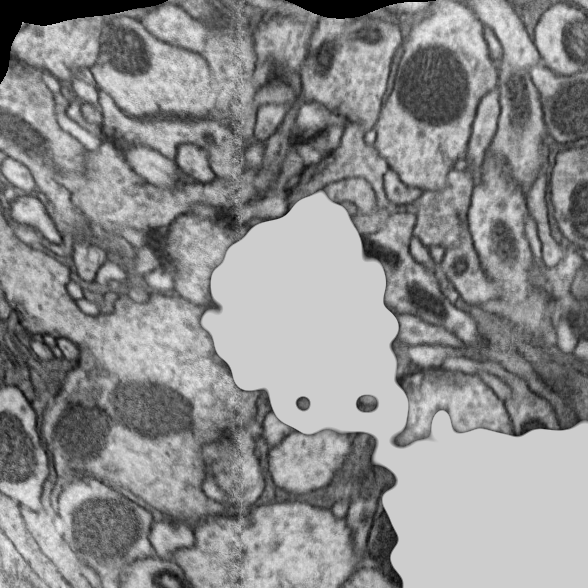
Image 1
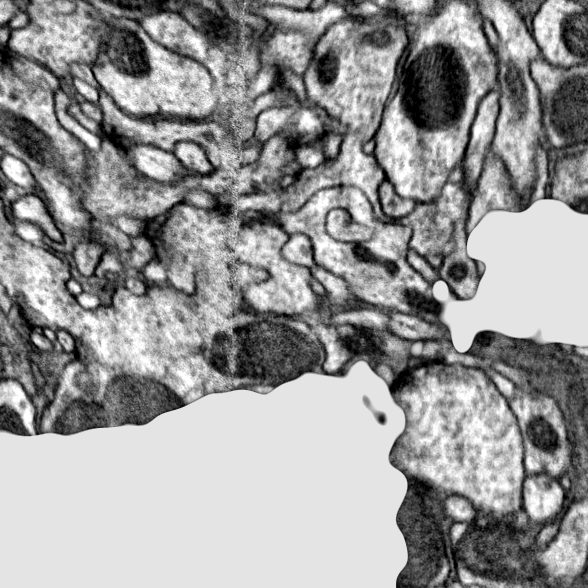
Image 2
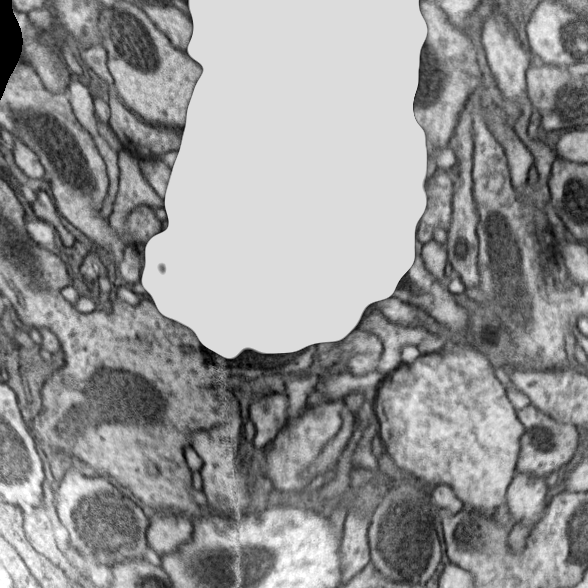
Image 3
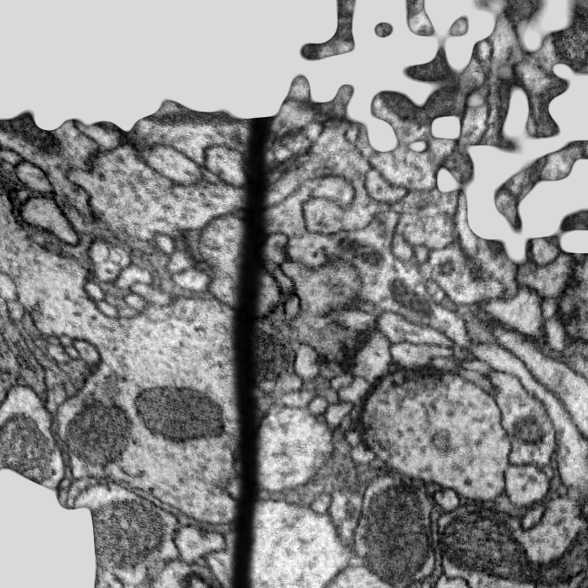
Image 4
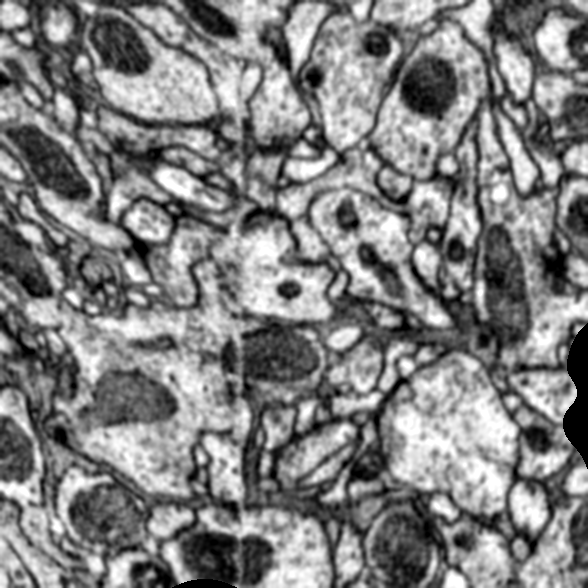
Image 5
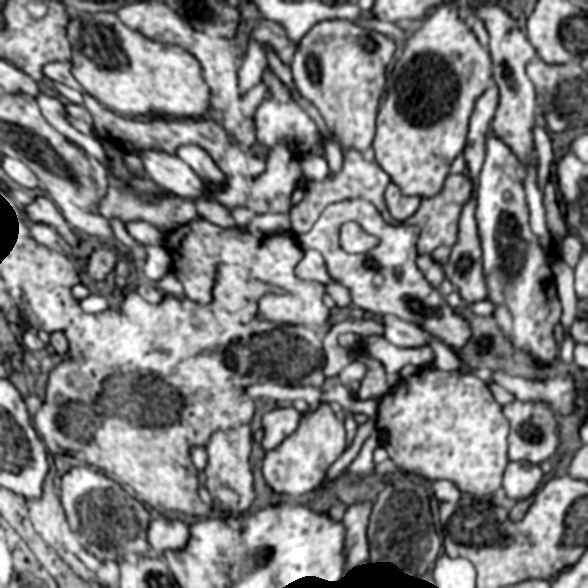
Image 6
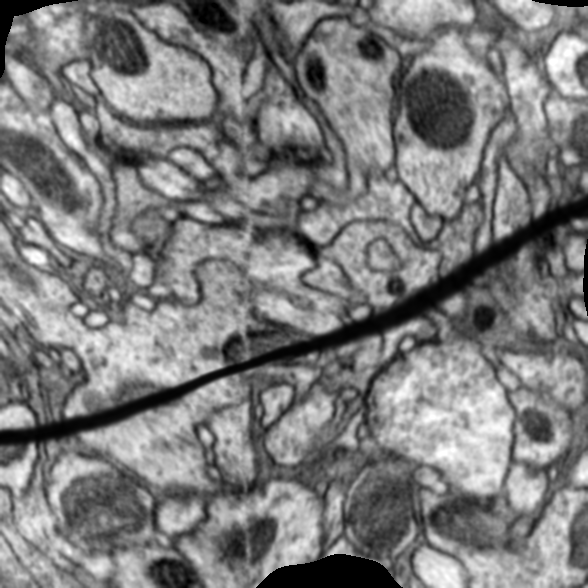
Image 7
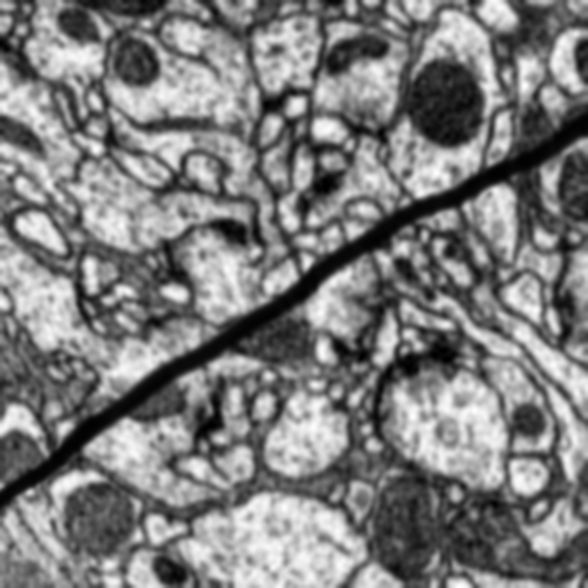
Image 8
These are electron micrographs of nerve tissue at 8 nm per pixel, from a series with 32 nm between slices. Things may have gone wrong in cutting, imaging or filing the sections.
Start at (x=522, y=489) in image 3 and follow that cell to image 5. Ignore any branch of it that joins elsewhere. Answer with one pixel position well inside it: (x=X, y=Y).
(x=529, y=506)

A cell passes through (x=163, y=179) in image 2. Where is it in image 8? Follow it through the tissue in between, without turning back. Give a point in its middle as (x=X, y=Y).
(x=149, y=170)

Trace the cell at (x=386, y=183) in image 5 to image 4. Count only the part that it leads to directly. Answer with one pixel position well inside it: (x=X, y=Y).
(x=381, y=190)

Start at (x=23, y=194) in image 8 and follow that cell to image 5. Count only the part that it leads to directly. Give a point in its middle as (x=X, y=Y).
(x=7, y=164)

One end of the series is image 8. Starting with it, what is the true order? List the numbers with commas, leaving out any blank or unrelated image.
8, 4, 1, 2, 6, 7, 3, 5

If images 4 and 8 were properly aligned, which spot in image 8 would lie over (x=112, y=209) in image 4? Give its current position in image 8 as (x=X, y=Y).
(x=100, y=220)

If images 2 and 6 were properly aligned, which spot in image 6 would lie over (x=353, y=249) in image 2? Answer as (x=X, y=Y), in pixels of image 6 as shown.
(x=363, y=259)

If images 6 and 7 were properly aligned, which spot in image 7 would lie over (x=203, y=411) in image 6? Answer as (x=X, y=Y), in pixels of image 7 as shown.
(x=205, y=391)

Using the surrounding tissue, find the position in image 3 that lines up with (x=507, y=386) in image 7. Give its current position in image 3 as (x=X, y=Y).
(x=515, y=403)

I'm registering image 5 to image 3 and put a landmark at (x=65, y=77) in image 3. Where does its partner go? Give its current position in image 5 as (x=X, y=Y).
(x=49, y=91)

